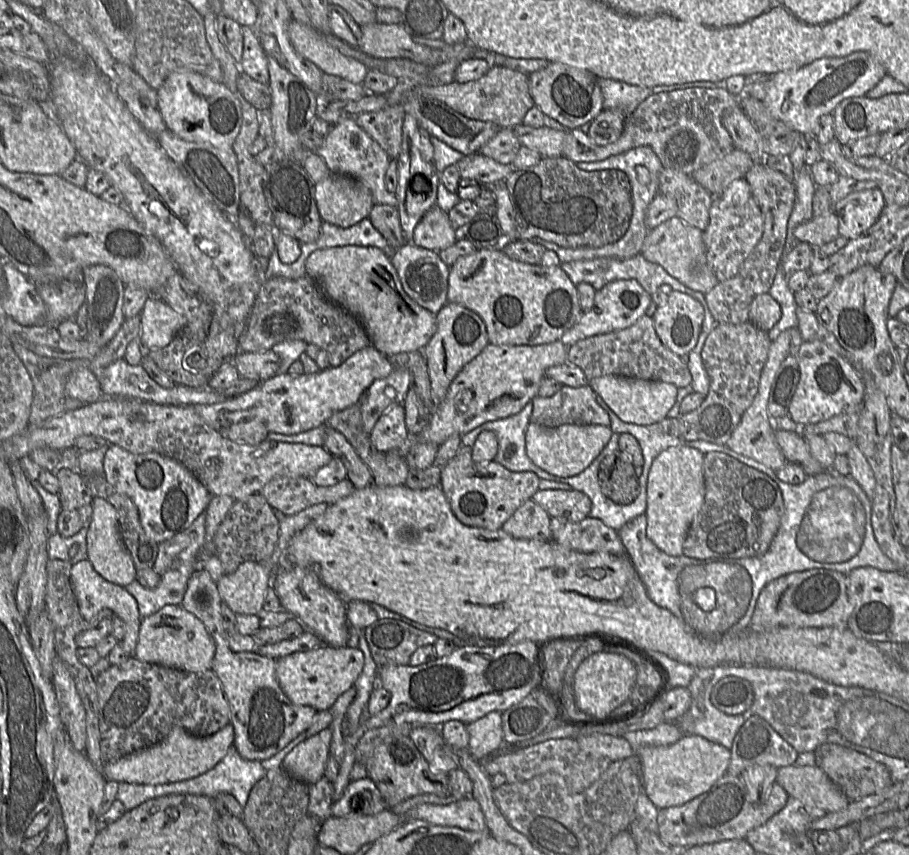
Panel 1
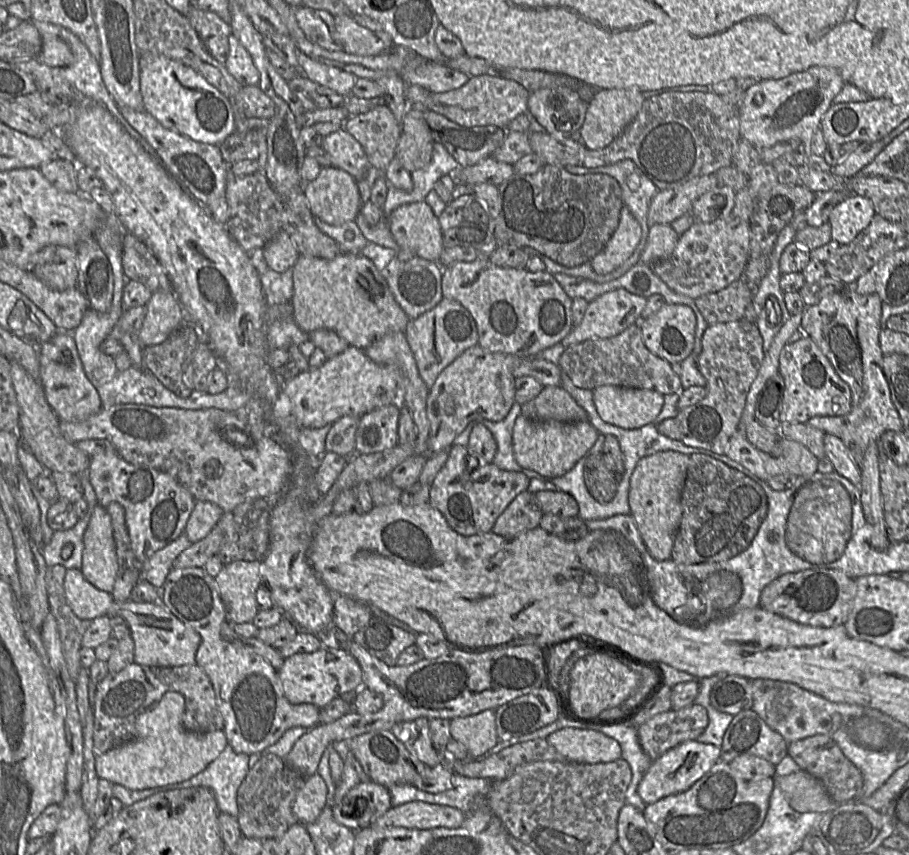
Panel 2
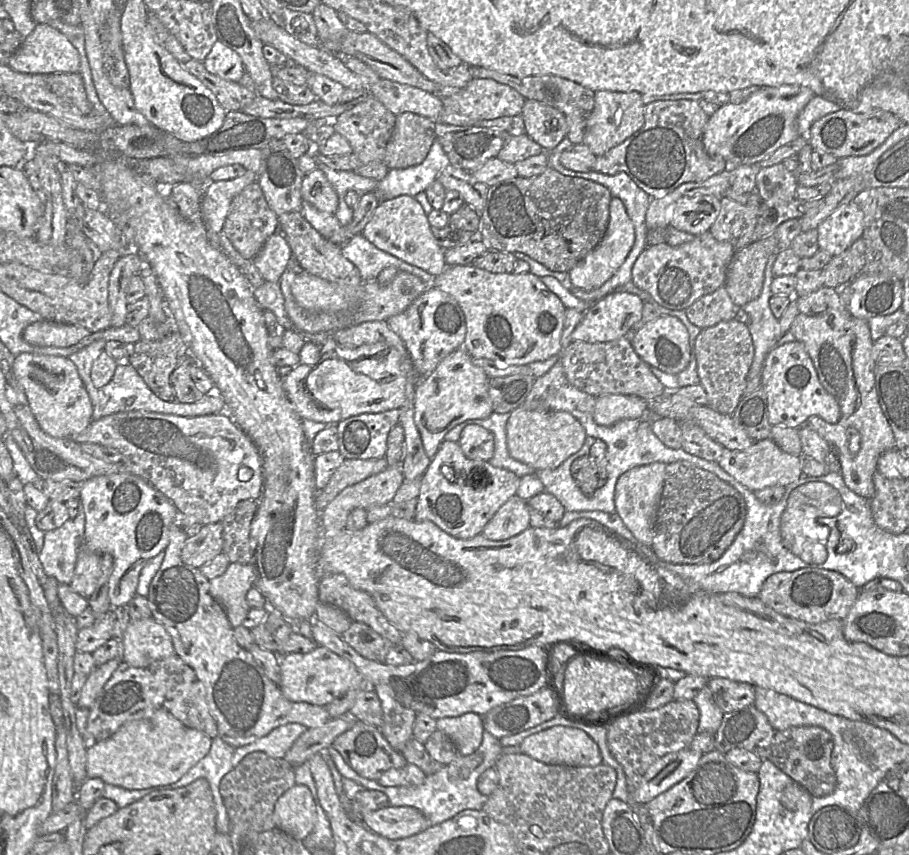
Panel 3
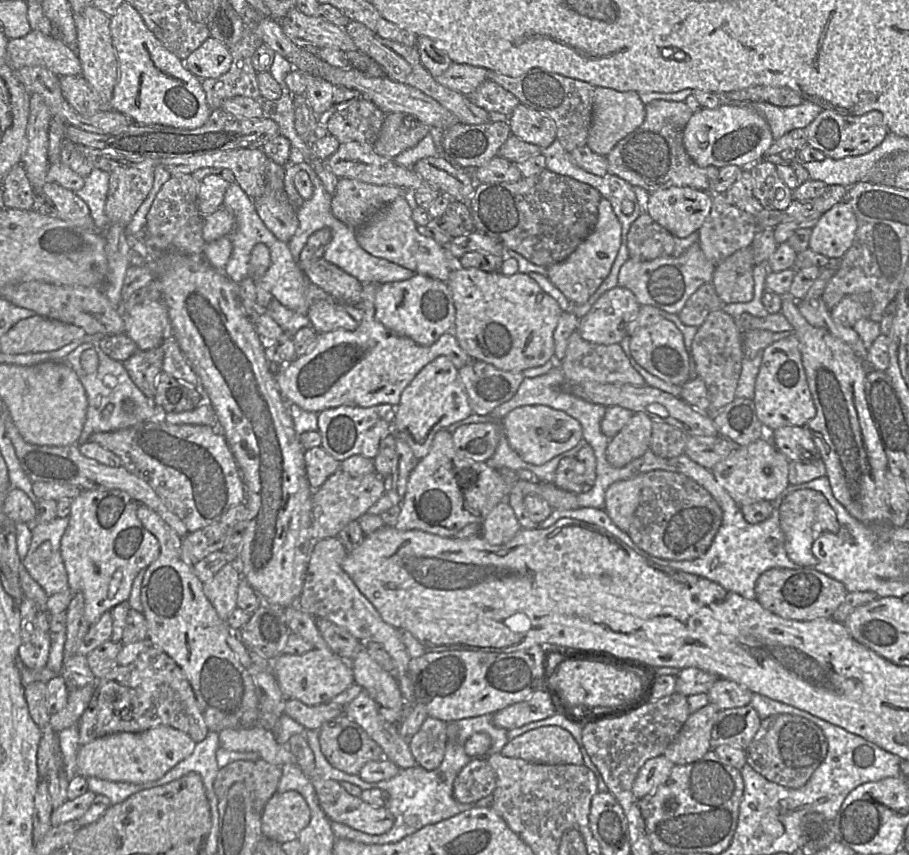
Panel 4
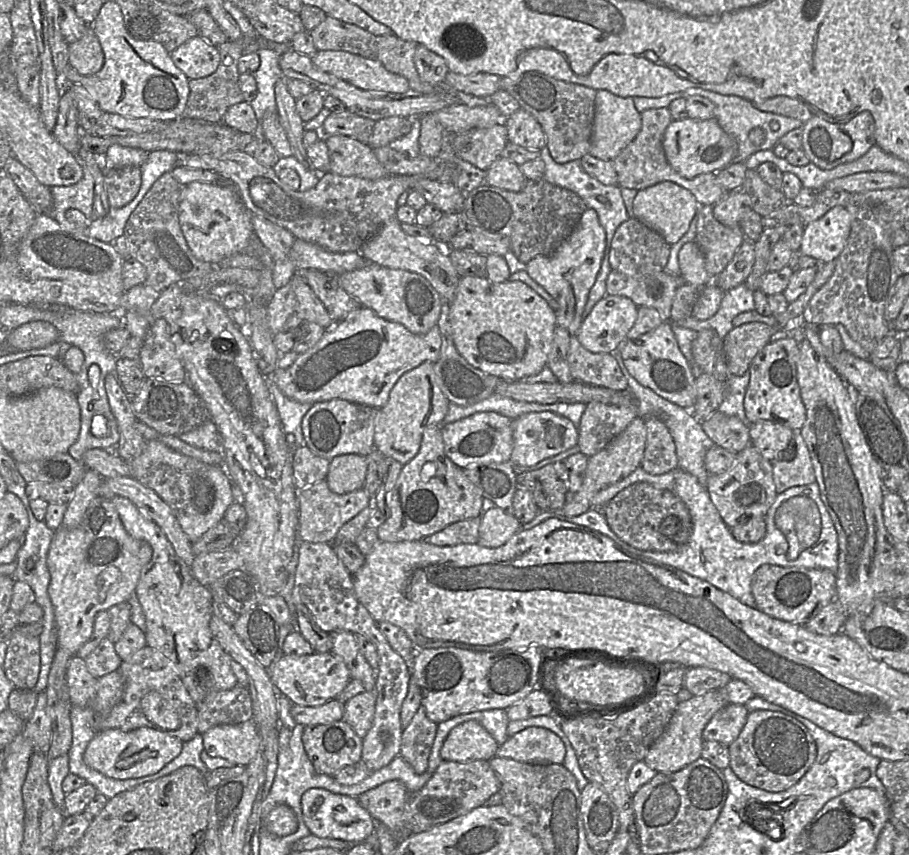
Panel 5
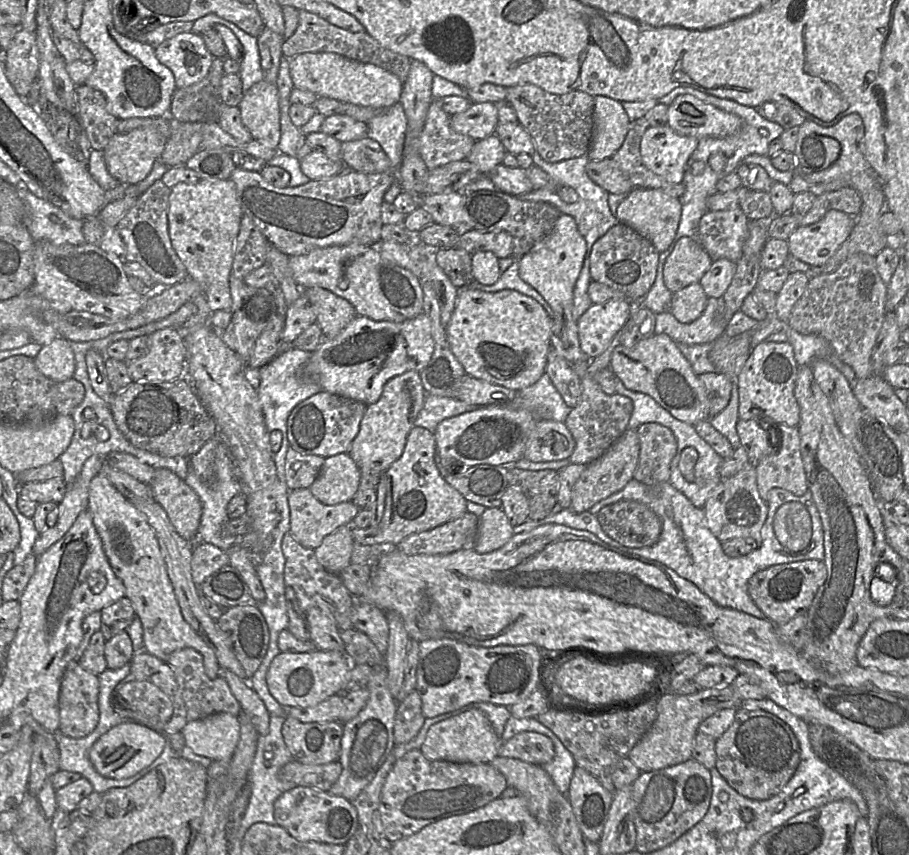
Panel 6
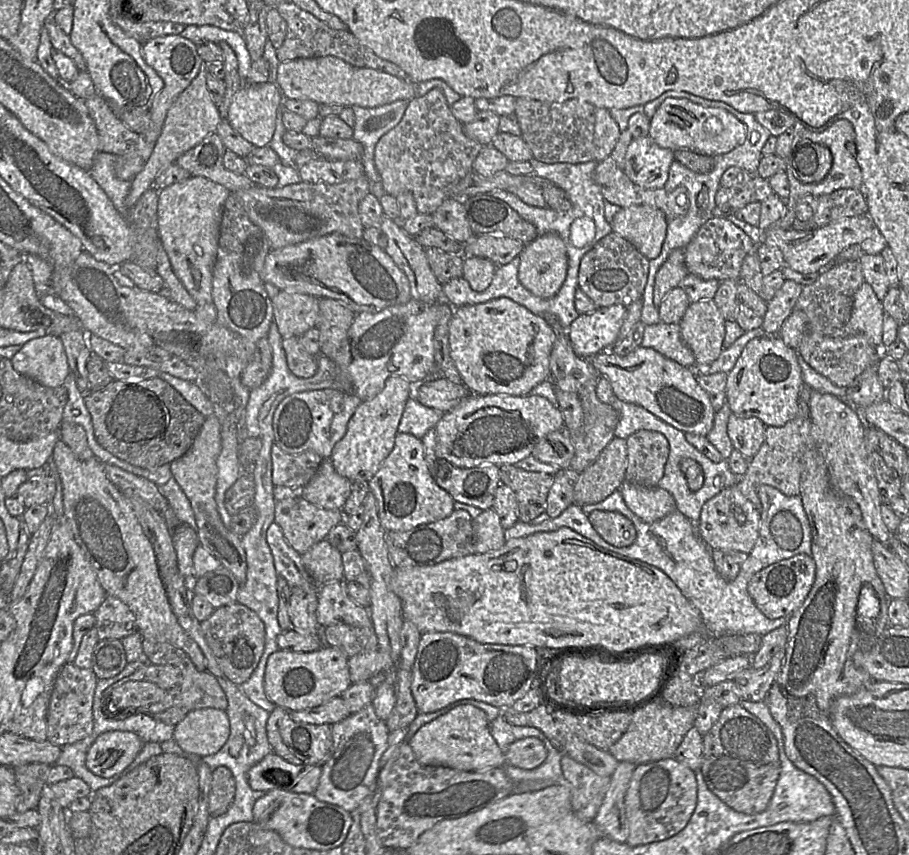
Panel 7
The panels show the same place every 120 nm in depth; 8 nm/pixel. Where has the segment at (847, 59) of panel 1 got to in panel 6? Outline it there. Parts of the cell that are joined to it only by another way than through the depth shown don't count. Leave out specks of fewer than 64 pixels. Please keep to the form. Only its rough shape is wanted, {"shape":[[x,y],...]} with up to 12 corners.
{"shape":[[667,124],[641,139],[642,162],[668,182],[681,183],[699,139]]}

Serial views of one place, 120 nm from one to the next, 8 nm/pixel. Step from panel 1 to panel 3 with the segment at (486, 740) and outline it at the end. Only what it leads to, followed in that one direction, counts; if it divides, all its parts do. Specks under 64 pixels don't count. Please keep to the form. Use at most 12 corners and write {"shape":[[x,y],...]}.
{"shape":[[466,713],[440,718],[438,730],[460,755],[482,743],[483,716]]}

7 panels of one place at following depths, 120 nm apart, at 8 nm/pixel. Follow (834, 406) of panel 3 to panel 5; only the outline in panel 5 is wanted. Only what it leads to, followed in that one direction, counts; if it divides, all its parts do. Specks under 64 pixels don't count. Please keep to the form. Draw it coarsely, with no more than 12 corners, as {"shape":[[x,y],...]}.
{"shape":[[769,342],[750,364],[746,421],[801,430],[800,343]]}

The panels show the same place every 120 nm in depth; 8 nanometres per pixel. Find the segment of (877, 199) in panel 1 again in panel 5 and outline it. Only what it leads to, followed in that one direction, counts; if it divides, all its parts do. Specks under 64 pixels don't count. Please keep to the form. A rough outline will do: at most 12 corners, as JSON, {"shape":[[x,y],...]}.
{"shape":[[846,206],[804,227],[799,251],[836,260],[851,231]]}

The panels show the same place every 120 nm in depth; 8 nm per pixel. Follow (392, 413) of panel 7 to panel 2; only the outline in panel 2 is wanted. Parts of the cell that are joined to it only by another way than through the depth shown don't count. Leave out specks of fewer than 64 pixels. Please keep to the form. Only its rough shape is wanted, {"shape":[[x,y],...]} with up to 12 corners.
{"shape":[[466,349],[429,388],[428,453],[503,420],[532,357]]}

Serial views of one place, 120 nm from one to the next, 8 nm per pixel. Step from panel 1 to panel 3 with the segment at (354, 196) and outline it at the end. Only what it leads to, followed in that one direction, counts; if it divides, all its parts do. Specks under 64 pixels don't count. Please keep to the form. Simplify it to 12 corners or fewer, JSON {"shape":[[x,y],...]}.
{"shape":[[321,169],[304,175],[302,200],[335,214],[339,196]]}

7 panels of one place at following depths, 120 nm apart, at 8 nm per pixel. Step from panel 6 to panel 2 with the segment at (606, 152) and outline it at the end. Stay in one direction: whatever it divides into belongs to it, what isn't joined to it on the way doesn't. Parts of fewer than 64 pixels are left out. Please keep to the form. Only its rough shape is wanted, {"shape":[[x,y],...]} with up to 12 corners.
{"shape":[[638,89],[596,90],[578,140],[607,147],[646,100]]}

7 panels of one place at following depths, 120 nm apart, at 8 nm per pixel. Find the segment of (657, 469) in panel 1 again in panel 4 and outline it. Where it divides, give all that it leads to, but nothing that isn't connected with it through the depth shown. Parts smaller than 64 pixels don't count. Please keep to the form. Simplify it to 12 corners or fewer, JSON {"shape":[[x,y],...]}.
{"shape":[[643,475],[613,483],[604,510],[628,531],[639,504]]}

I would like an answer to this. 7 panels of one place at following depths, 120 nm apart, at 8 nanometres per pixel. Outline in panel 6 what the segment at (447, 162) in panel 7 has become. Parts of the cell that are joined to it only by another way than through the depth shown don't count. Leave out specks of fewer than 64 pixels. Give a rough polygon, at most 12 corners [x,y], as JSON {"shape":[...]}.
{"shape":[[432,101],[418,138],[428,170],[466,160],[475,140]]}

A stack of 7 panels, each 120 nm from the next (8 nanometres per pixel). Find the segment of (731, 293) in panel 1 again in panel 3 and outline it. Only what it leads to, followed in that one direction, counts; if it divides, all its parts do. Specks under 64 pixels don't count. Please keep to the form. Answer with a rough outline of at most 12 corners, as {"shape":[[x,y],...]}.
{"shape":[[721,286],[685,309],[704,329],[734,319],[740,309]]}

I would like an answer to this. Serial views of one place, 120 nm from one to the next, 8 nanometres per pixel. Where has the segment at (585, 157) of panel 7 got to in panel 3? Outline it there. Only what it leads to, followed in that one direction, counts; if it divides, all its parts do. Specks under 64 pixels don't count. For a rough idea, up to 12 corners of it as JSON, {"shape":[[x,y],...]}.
{"shape":[[470,66],[526,99],[560,110],[573,145],[583,143],[596,92],[556,75],[516,77]]}

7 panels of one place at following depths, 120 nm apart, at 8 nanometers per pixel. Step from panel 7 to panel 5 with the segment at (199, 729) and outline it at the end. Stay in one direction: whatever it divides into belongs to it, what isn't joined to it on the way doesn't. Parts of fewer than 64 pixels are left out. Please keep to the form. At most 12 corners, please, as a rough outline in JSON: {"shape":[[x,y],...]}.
{"shape":[[253,720],[214,726],[209,756],[246,766],[261,750]]}

